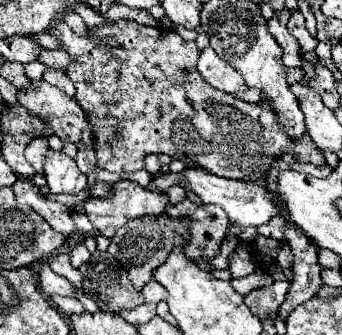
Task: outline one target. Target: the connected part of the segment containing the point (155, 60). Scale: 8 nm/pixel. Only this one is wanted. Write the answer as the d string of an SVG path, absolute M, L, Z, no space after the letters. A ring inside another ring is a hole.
M120 19L116 23L94 27L92 33L96 33L96 37L104 37L104 35L116 37L116 41L120 41L120 49L100 47L100 45L96 45L96 41L88 41L88 37L76 37L76 33L72 33L72 29L68 29L66 23L56 23L56 29L52 31L52 35L56 35L62 41L62 47L76 59L72 65L66 67L66 75L72 79L72 83L76 87L78 103L88 113L88 117L92 117L92 123L96 123L98 165L106 171L112 171L112 173L122 173L122 171L132 173L132 171L142 169L144 155L166 153L172 159L194 161L198 167L202 167L208 173L214 173L218 177L240 179L240 181L254 183L254 185L268 189L272 193L274 205L284 209L284 213L282 213L282 217L286 219L284 241L290 245L290 249L294 253L294 267L292 267L294 279L292 279L290 291L286 295L286 301L280 307L280 317L286 319L294 307L298 307L300 303L304 303L316 295L316 291L322 285L322 279L320 279L322 267L318 263L316 245L312 245L312 241L308 237L304 237L304 233L300 233L300 229L294 225L294 221L290 221L290 217L286 213L286 205L276 193L276 181L268 181L268 171L270 171L272 163L276 161L276 157L282 157L286 153L294 155L294 159L298 163L324 165L326 159L320 153L320 149L316 149L312 145L312 139L306 133L298 141L292 141L284 133L284 129L278 121L278 115L272 107L272 101L266 99L266 101L258 101L258 103L246 103L242 99L236 99L230 93L220 93L220 91L212 89L202 79L202 75L196 71L196 61L198 61L200 49L196 47L194 41L184 41L176 31L168 31L162 27L144 27L144 25L138 25L136 21Z

